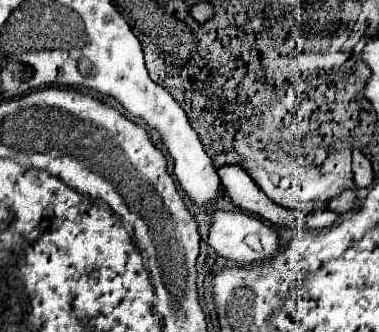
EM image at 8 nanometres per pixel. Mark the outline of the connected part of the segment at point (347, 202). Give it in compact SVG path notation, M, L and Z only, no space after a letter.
M346 189L346 191L338 193L336 197L332 197L332 199L328 201L326 209L330 209L330 211L334 211L334 213L342 215L342 213L348 213L348 211L352 211L354 203L356 203L356 193L354 193L352 189Z

